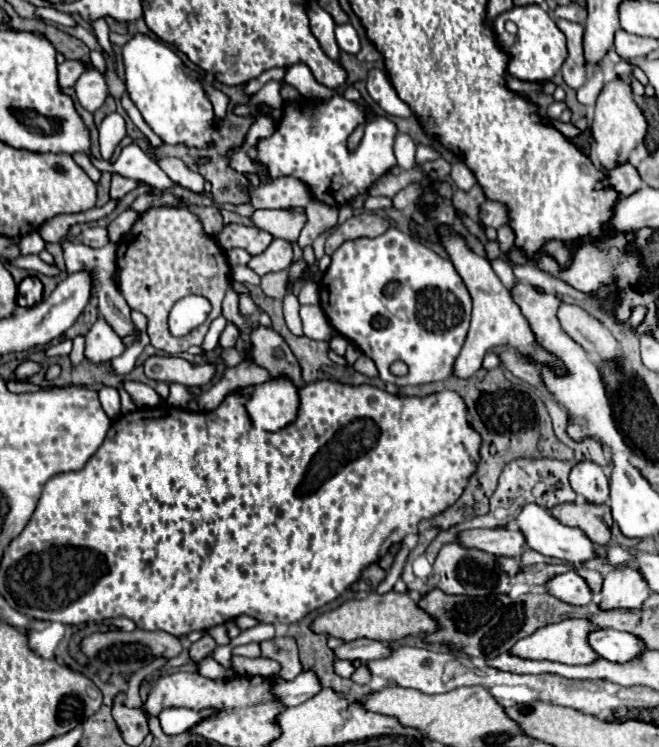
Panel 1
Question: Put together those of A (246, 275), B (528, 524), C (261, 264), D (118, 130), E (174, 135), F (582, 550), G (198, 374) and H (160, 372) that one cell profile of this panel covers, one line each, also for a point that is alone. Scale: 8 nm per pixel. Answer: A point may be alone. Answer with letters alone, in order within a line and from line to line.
A
B F
C
D
E
G H

